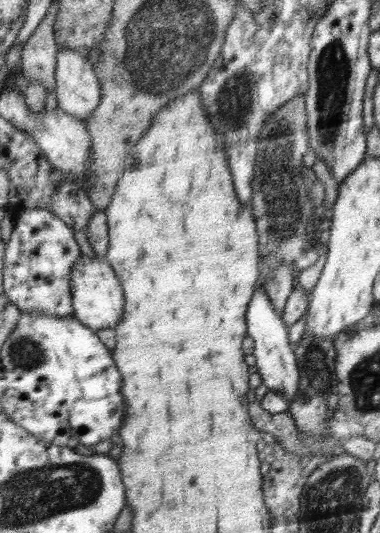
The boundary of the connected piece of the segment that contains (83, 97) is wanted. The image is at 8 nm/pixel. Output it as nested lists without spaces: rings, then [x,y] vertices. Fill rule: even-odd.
[[[58,47],[55,70],[56,102],[59,109],[79,120],[87,120],[102,98],[101,82],[86,56]]]

